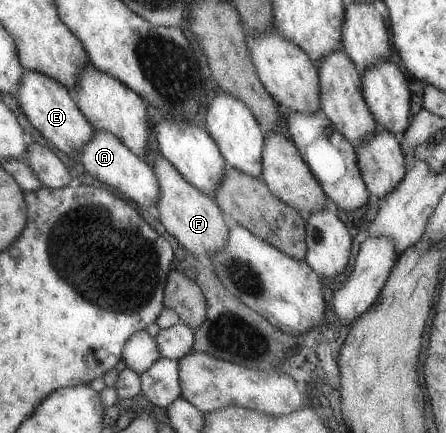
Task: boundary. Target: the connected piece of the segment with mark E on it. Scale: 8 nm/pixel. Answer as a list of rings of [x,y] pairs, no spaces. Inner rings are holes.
[[[26,71],[17,95],[19,106],[25,116],[44,138],[67,156],[78,160],[78,154],[85,144],[93,139],[95,132],[81,109],[78,108],[78,103],[74,100],[71,90],[48,75]]]

